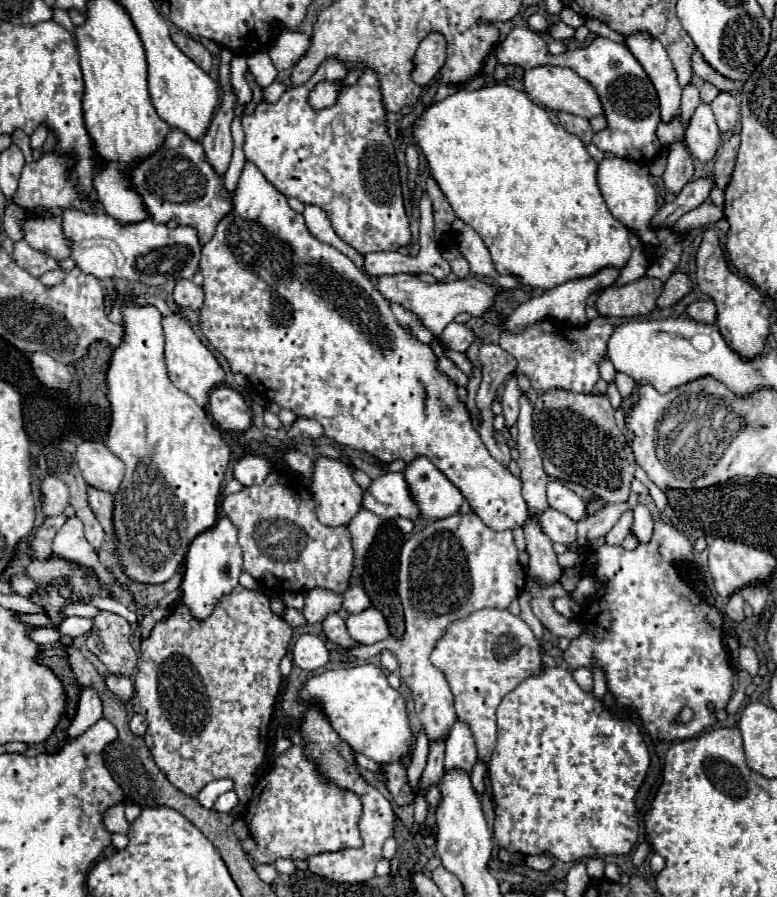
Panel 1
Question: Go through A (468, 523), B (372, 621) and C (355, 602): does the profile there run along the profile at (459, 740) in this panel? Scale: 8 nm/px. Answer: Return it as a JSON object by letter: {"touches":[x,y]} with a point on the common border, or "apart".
{"A":{"touches":[449,728]},"B":"apart","C":"apart"}

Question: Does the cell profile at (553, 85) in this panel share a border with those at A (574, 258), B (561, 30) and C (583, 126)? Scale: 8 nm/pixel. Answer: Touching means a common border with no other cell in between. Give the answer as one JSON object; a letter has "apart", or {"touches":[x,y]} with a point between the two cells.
{"A":{"touches":[537,103]},"B":"apart","C":{"touches":[574,115]}}

